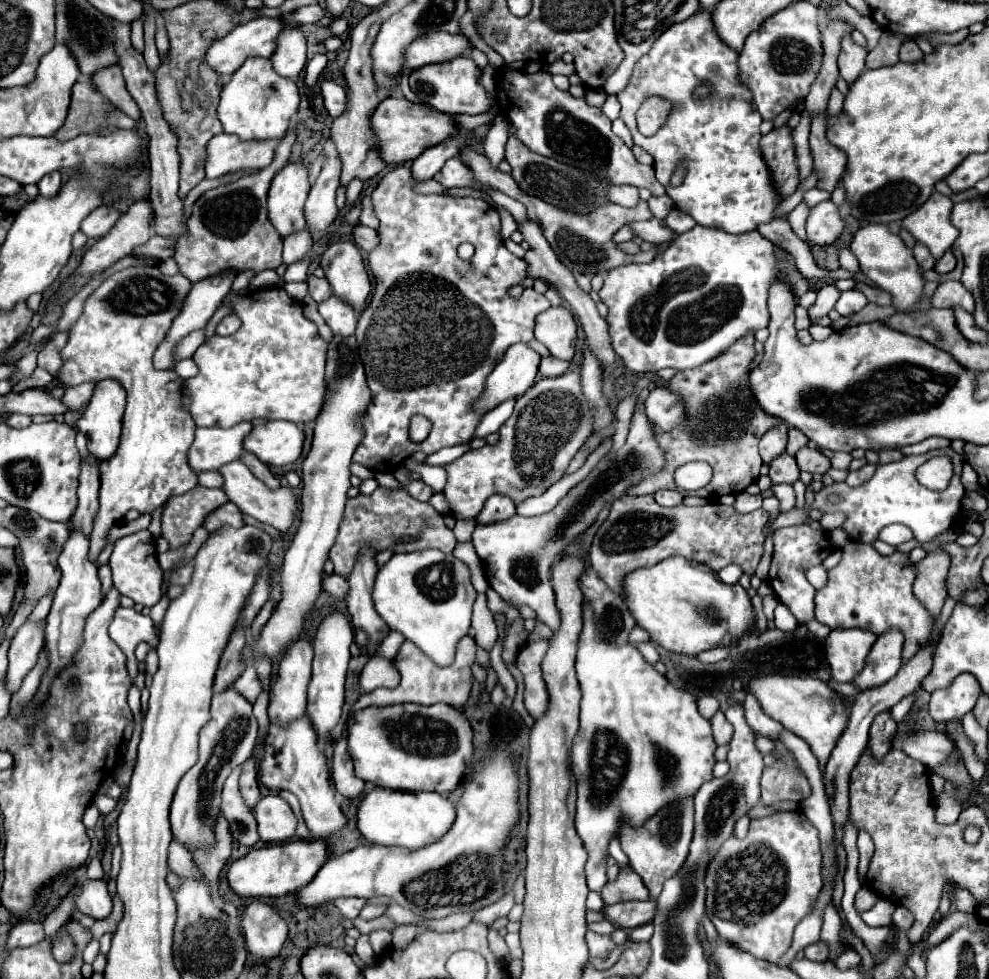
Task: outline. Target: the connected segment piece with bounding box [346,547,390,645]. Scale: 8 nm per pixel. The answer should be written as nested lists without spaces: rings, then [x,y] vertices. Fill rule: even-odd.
[[[364,547],[360,551],[354,569],[348,575],[350,591],[346,597],[348,613],[352,617],[354,629],[364,629],[374,645],[378,645],[390,631],[388,625],[378,617],[372,601],[372,585],[378,573],[376,555],[378,551],[374,551],[372,547]]]

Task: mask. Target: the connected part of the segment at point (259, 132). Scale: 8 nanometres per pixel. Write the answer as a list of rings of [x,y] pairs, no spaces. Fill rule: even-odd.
[[[250,57],[232,75],[220,93],[218,119],[222,121],[224,133],[238,135],[242,141],[248,139],[278,139],[288,129],[290,119],[298,111],[298,87],[292,79],[274,73],[270,59]]]

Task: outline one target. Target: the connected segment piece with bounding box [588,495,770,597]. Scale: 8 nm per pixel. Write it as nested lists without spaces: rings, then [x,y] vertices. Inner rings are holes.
[[[652,495],[618,497],[608,519],[598,527],[590,545],[590,565],[606,581],[606,585],[622,597],[624,577],[640,567],[652,567],[666,557],[680,555],[696,563],[704,563],[714,571],[736,563],[744,573],[754,575],[764,553],[764,527],[770,521],[764,509],[738,515],[734,507],[706,503],[702,507],[662,507]]]

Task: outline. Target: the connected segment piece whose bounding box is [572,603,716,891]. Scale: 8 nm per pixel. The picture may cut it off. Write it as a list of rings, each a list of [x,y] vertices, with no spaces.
[[[584,603],[584,629],[578,643],[576,673],[582,689],[582,711],[580,731],[572,745],[572,773],[578,781],[578,809],[576,809],[576,831],[582,837],[588,863],[586,881],[590,891],[600,891],[606,879],[606,855],[608,841],[618,835],[622,819],[630,825],[642,825],[646,817],[652,817],[658,809],[672,803],[674,799],[694,795],[702,783],[710,781],[712,767],[716,763],[710,721],[704,719],[696,709],[696,699],[676,689],[664,675],[660,675],[644,657],[632,647],[602,645],[594,631],[594,617],[590,605]]]

